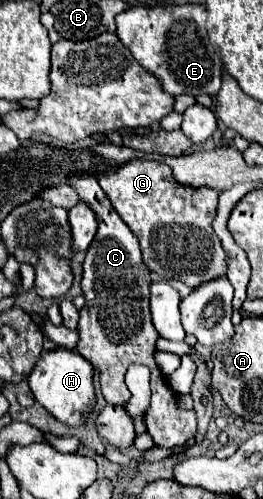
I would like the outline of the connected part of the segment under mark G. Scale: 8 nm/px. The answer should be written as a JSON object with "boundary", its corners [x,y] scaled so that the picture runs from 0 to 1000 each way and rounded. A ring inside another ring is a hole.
{"boundary":[[[490,323],[414,351],[369,355],[430,419],[483,447],[536,487],[544,523],[612,559],[673,559],[711,575],[757,575],[795,559],[863,551],[871,515],[810,463],[833,387],[795,375],[719,375],[673,367],[620,327]]]}

